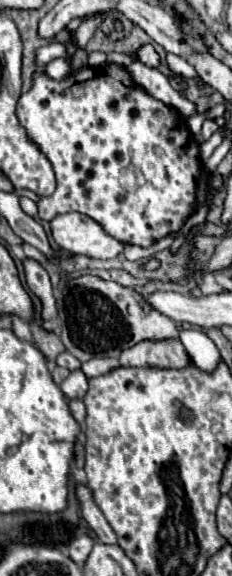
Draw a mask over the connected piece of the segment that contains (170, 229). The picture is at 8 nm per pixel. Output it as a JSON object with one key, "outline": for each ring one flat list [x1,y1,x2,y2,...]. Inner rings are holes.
{"outline":[[102,64,102,66,86,66,80,68,78,72,72,72,70,76,62,78,62,80,52,80,44,70,42,72,34,72,32,76,32,88,30,92,20,96,18,102,18,118,22,122,22,126,26,128,28,136,42,148,42,152,46,154,46,158,52,162,54,174,56,174,56,192,52,196,40,198,38,202,38,210,40,210,40,218,42,220,52,220,56,214,66,214,66,212,82,212,90,218,94,218,110,236,114,236,116,240,124,242,124,244,136,244,142,248,152,246,154,242,176,234,182,230,182,226,186,224,186,220,190,218,190,214,194,212,194,204,196,204,196,184,198,178,202,174,202,166,200,166,200,146,194,140,194,136,188,130,188,124,180,118,180,112,172,106,166,106,164,102,156,100,152,94,148,94,142,86,138,86,132,78,132,74,118,66,118,64]]}

